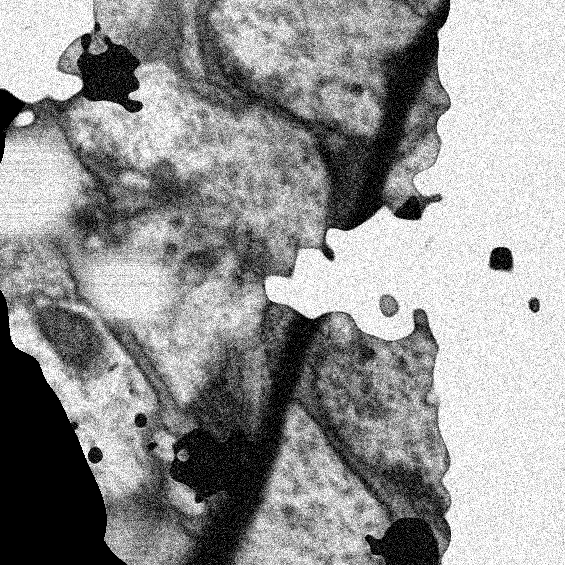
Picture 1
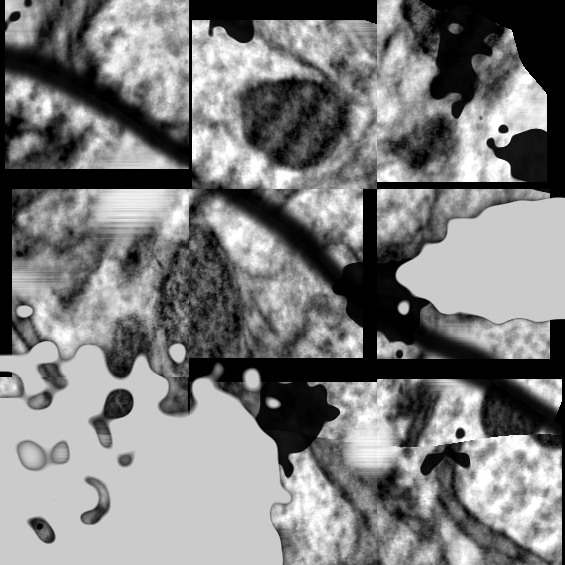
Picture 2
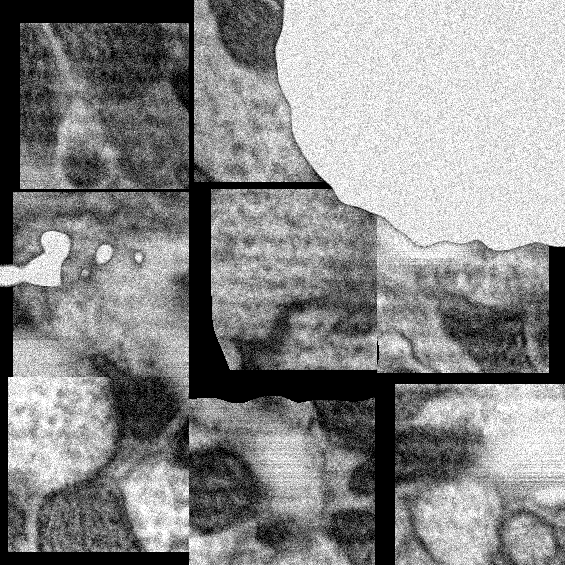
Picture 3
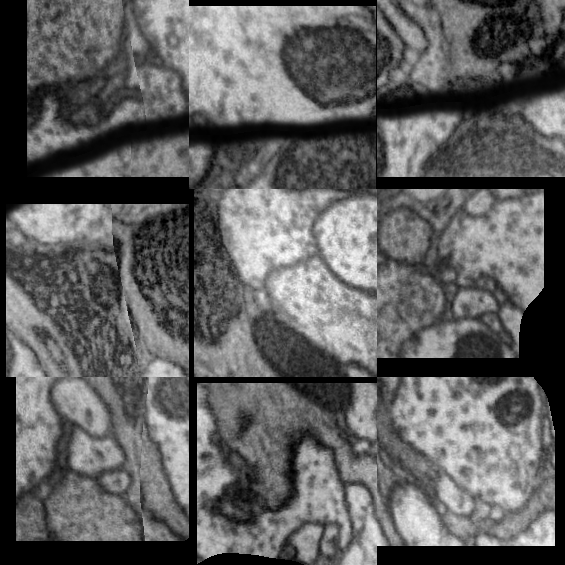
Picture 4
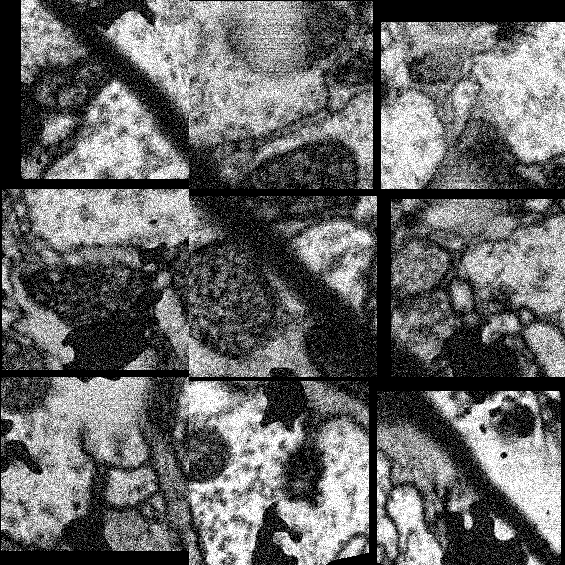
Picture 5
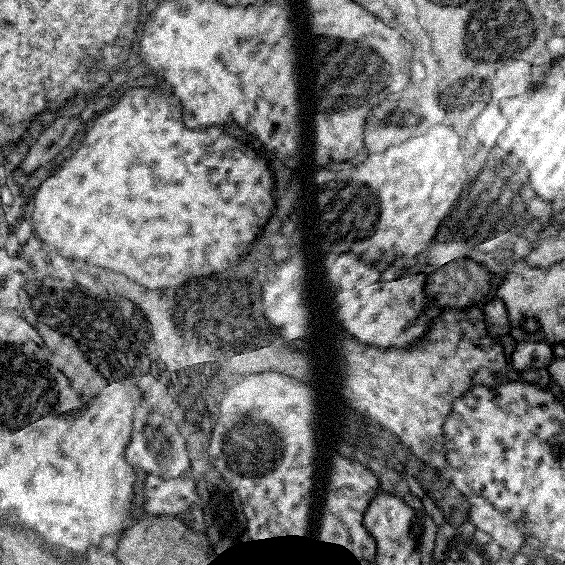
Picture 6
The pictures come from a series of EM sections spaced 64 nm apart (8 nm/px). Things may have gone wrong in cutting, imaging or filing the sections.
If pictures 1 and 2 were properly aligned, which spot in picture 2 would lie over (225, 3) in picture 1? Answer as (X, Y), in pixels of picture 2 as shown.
(98, 19)

